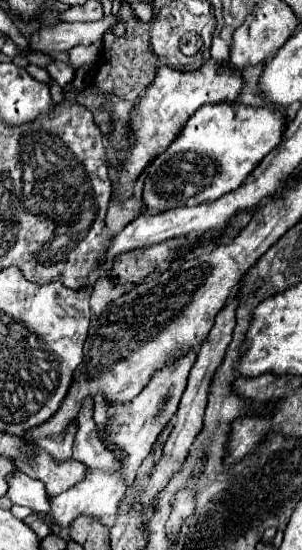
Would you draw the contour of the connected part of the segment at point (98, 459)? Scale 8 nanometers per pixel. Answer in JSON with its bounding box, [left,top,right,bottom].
[73,399,121,473]

